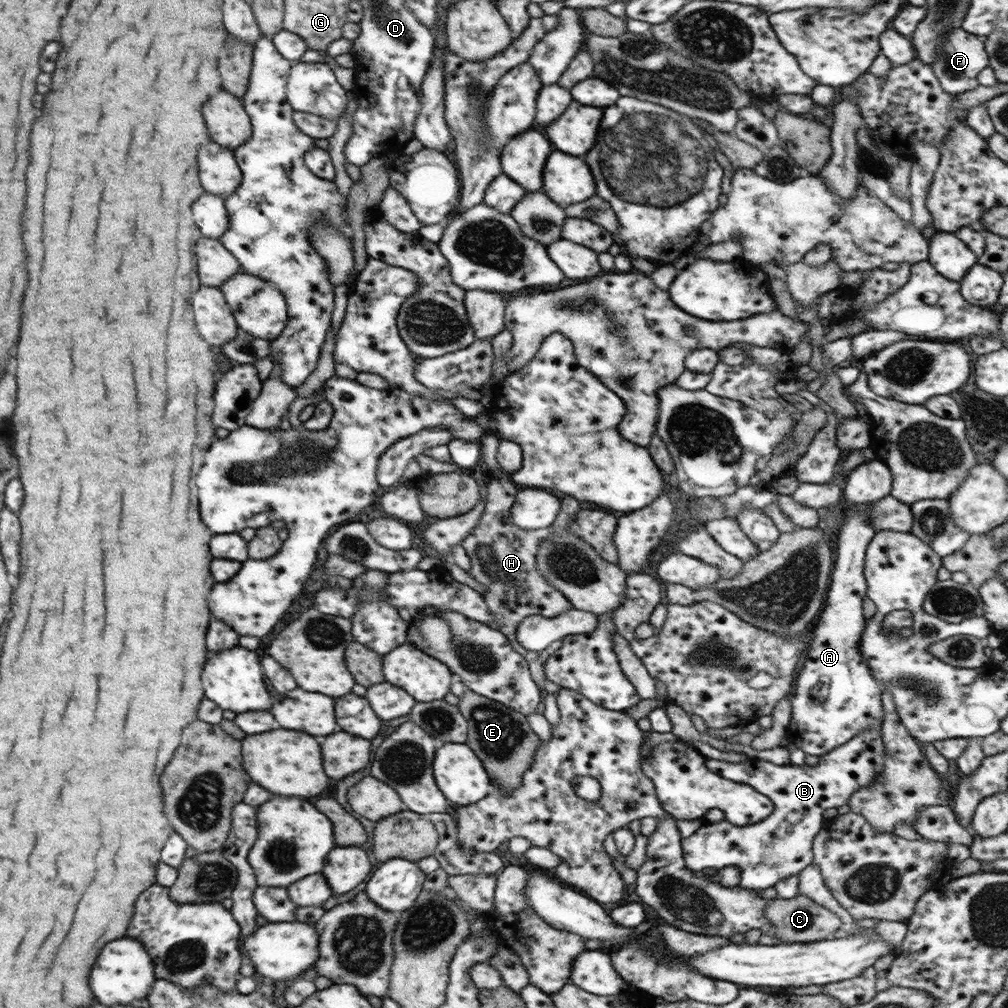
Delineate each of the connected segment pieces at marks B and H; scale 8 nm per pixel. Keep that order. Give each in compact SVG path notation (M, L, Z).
M864 729L847 743L833 748L827 755L822 755L813 767L806 763L801 766L792 764L778 766L772 762L752 757L739 763L706 758L705 765L710 769L710 772L732 782L751 786L757 793L763 794L773 802L774 810L764 820L746 826L736 826L727 820L705 824L692 836L681 842L686 869L695 873L707 868L720 870L735 867L739 871L739 885L756 892L762 892L770 886L773 887L782 878L800 874L806 866L813 863L813 839L822 830L825 823L822 817L824 810L844 806L850 797L870 787L870 784L875 781L875 776L883 771L884 753L885 746L881 731Z
M502 439L496 453L496 460L501 472L487 486L484 512L474 530L461 542L470 557L470 568L467 573L478 582L485 603L488 605L493 620L498 623L497 630L507 636L512 648L526 660L531 677L544 692L545 672L543 662L562 646L563 640L552 642L540 652L526 650L516 639L515 632L524 617L542 615L544 618L560 616L573 608L572 603L554 585L543 579L536 566L536 553L541 540L551 536L552 527L526 530L512 523L504 523L505 516L510 516L511 506L520 488L514 483L514 475L520 470L523 454L519 444Z

